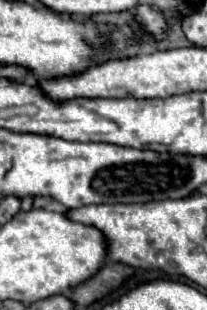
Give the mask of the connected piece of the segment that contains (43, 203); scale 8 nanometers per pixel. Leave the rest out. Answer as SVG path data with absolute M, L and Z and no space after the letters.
M38 196L38 198L34 200L34 206L44 210L54 210L54 212L62 212L62 210L64 210L64 208L62 208L62 204L58 204L56 200L46 198L46 196Z

